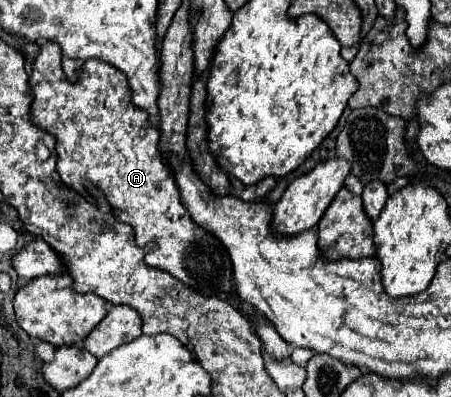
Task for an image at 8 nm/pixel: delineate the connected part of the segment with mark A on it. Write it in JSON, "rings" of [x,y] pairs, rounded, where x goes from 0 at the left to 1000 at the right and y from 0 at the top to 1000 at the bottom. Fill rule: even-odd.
{"rings":[[[100,108],[73,159],[73,184],[64,194],[64,214],[73,229],[73,264],[69,264],[69,295],[82,320],[104,325],[113,340],[122,340],[126,365],[126,431],[144,466],[171,476],[180,491],[193,491],[193,456],[220,471],[237,506],[251,521],[251,542],[259,542],[264,557],[286,562],[304,597],[304,622],[322,632],[322,662],[335,673],[348,673],[357,683],[375,683],[388,703],[406,708],[415,723],[432,728],[437,738],[455,748],[486,748],[508,753],[517,733],[517,688],[512,688],[512,652],[486,602],[468,592],[463,582],[446,577],[415,526],[401,516],[392,466],[384,456],[379,426],[357,401],[353,380],[353,345],[357,335],[348,320],[326,310],[322,280],[295,270],[286,214],[277,189],[259,179],[251,164],[197,149],[180,179],[180,199],[171,209],[153,209],[140,169],[135,169],[135,134],[122,108]]]}

